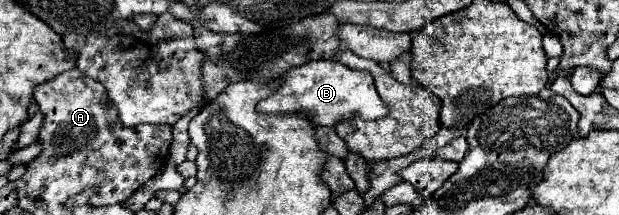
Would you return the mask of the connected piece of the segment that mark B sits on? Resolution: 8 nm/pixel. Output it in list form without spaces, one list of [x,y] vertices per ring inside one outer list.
[[[319,60],[299,68],[291,68],[283,78],[283,86],[269,98],[261,100],[257,104],[257,110],[265,114],[307,112],[311,120],[321,126],[335,126],[339,120],[345,120],[355,112],[365,120],[383,118],[389,114],[385,102],[379,98],[375,90],[371,74],[353,70],[337,60]]]

